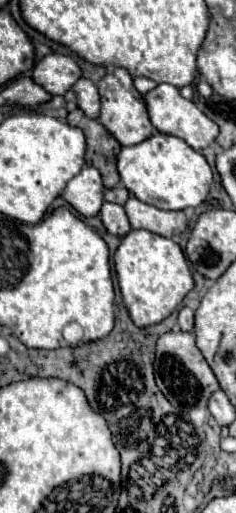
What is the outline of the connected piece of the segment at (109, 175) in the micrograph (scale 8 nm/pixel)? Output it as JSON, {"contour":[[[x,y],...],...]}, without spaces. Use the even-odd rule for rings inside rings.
{"contour":[[[80,109],[70,111],[66,121],[82,129],[86,135],[86,165],[92,165],[100,171],[106,189],[116,187],[120,183],[120,175],[116,171],[116,155],[122,145],[102,127],[98,119],[86,117]]]}

